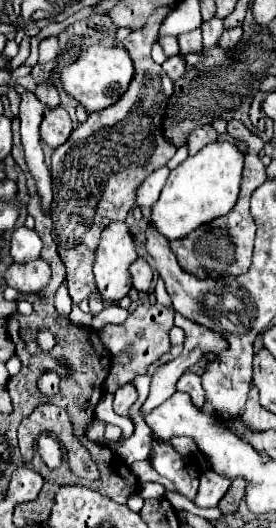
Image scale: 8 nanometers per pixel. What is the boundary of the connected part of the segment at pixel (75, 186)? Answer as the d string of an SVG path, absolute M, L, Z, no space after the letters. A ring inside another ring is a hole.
M151 18L141 30L131 32L123 44L129 50L135 62L135 78L129 84L129 90L115 102L113 106L91 112L87 122L77 124L65 144L57 146L51 156L51 178L53 178L53 204L51 204L51 218L53 218L53 236L57 240L57 250L61 260L67 268L68 291L95 290L93 278L93 262L95 250L99 246L99 234L109 222L125 220L127 212L135 206L137 190L145 182L145 178L155 172L157 168L165 166L171 156L177 152L177 146L169 142L163 134L163 114L173 96L173 80L165 74L165 70L153 62L151 46L157 40L157 32L161 26L161 18Z

